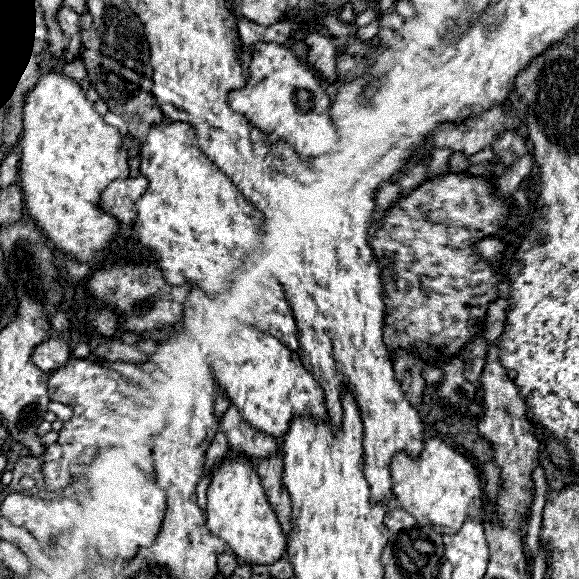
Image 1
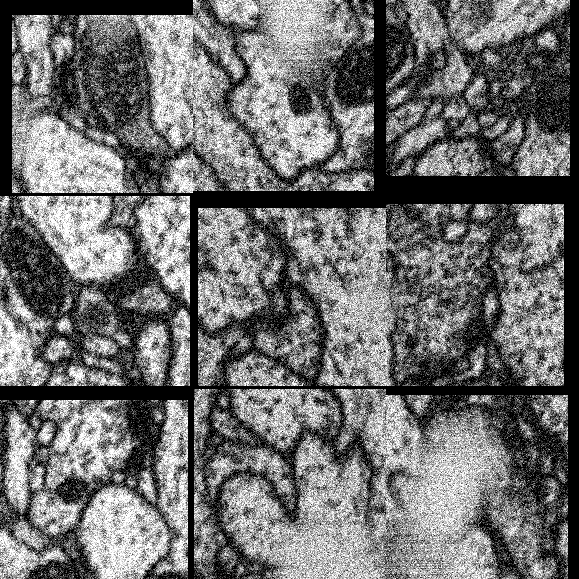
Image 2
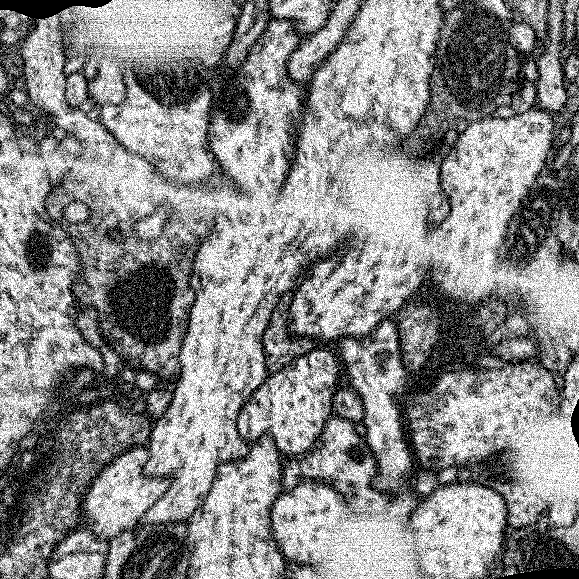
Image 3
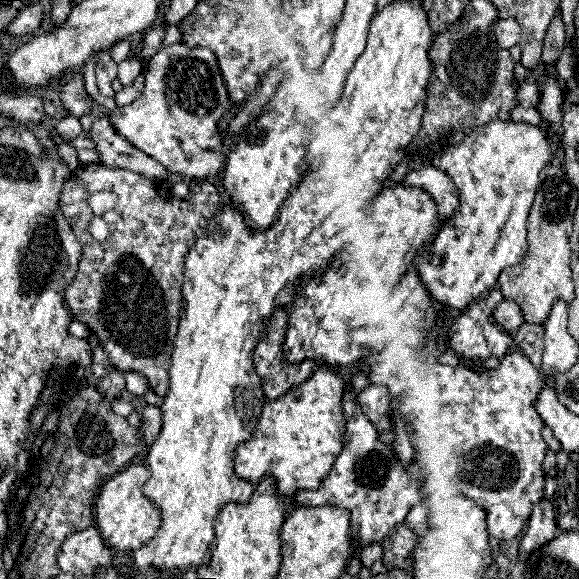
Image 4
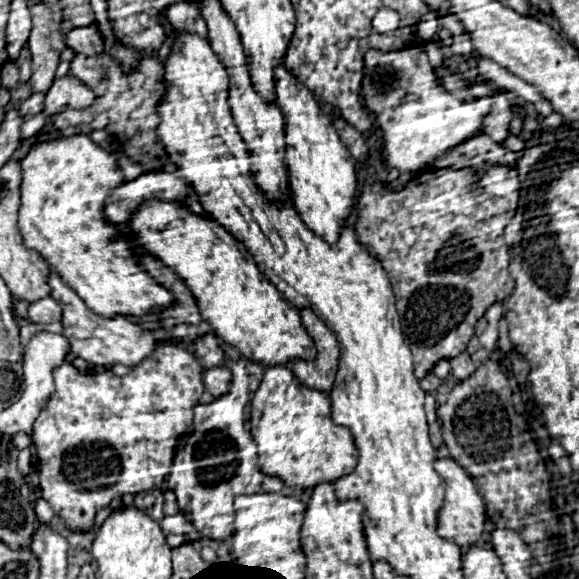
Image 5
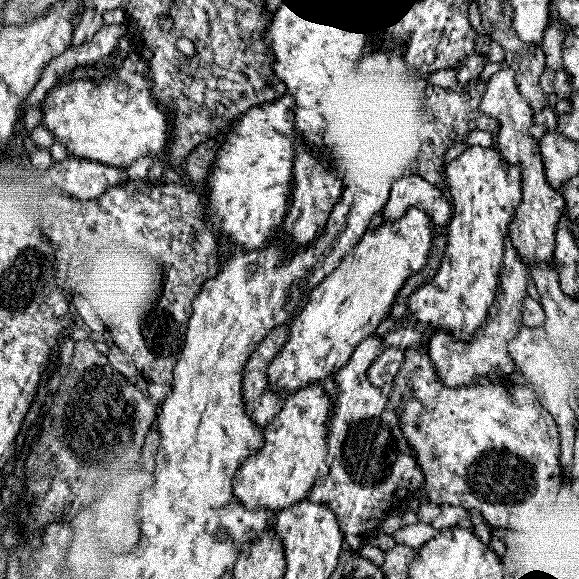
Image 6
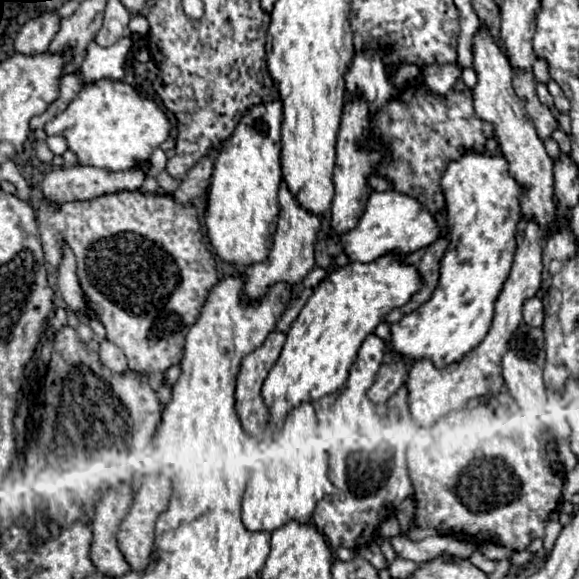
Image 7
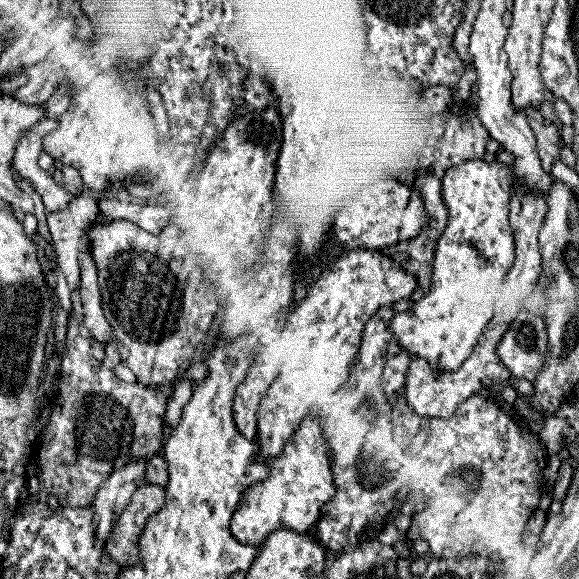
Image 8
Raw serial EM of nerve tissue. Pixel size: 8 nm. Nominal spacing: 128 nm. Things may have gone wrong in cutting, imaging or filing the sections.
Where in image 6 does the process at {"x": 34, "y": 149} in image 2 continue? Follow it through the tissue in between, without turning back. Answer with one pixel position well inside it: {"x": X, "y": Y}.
{"x": 485, "y": 195}

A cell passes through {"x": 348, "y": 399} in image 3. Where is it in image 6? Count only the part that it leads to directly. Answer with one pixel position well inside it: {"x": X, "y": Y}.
{"x": 383, "y": 374}

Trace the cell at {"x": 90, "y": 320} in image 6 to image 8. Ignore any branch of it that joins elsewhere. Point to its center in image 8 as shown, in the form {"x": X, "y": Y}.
{"x": 66, "y": 226}

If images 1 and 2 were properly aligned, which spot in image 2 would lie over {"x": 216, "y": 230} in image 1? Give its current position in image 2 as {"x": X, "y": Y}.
{"x": 224, "y": 241}

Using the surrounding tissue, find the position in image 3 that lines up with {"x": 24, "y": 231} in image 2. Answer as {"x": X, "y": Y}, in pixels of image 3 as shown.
{"x": 530, "y": 213}

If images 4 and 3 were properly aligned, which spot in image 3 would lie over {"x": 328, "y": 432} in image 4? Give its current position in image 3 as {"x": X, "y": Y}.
{"x": 315, "y": 417}

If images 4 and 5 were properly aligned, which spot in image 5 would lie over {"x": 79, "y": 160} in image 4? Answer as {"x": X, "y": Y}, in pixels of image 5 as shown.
{"x": 501, "y": 147}

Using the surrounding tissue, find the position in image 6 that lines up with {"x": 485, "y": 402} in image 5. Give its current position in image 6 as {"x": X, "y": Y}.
{"x": 95, "y": 392}

